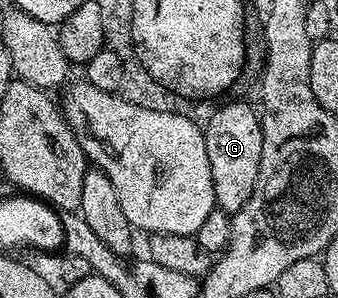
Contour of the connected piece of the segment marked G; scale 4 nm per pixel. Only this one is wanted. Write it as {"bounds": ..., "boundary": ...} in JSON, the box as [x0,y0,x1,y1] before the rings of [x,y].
{"bounds":[203,101,262,214],"boundary":[[[232,101],[216,109],[203,126],[206,159],[210,159],[210,179],[214,183],[216,208],[234,214],[250,199],[254,183],[258,183],[258,167],[262,159],[262,127],[260,113],[244,101]]]}

